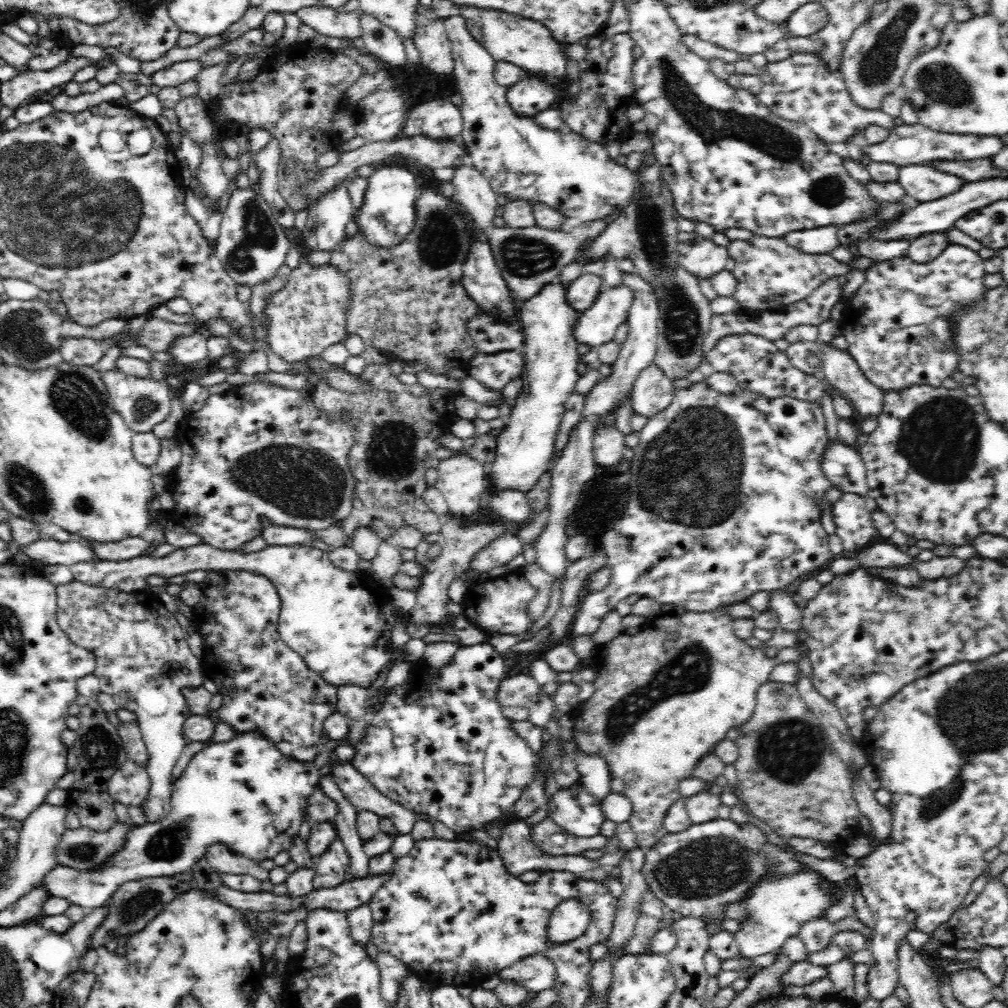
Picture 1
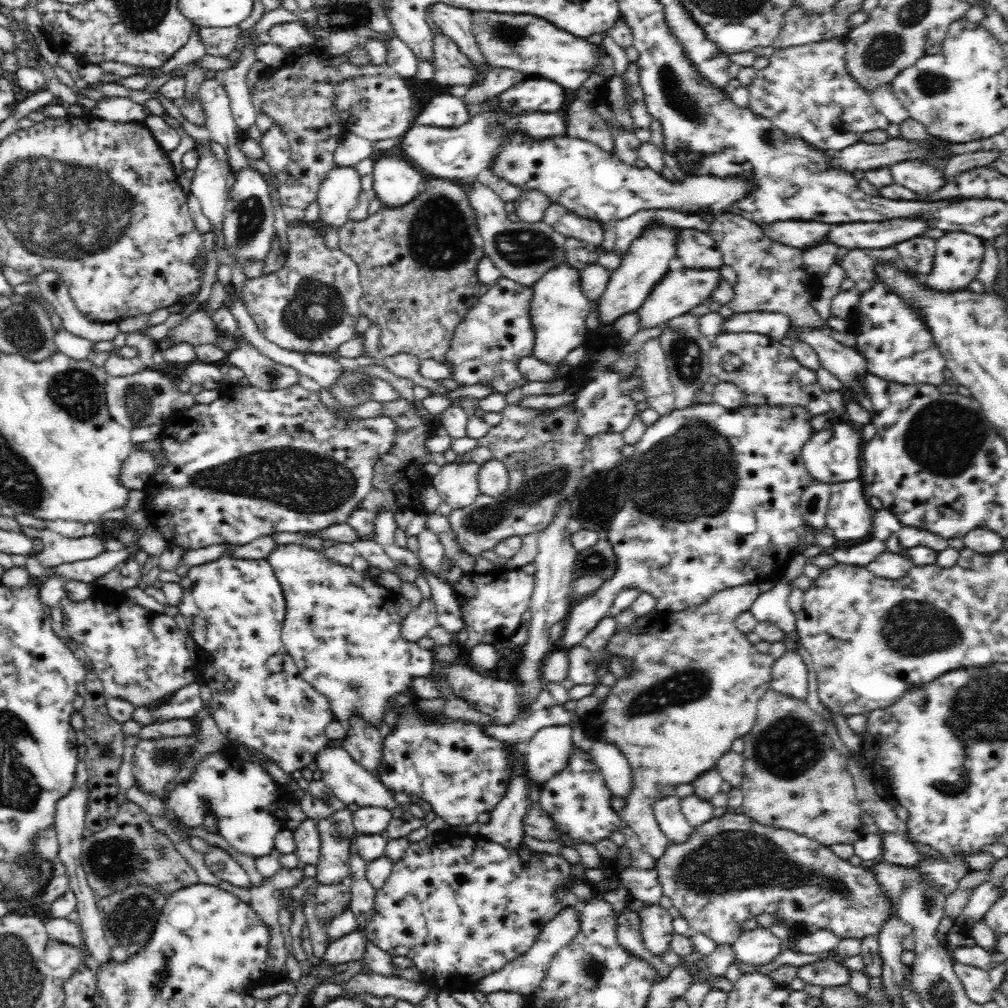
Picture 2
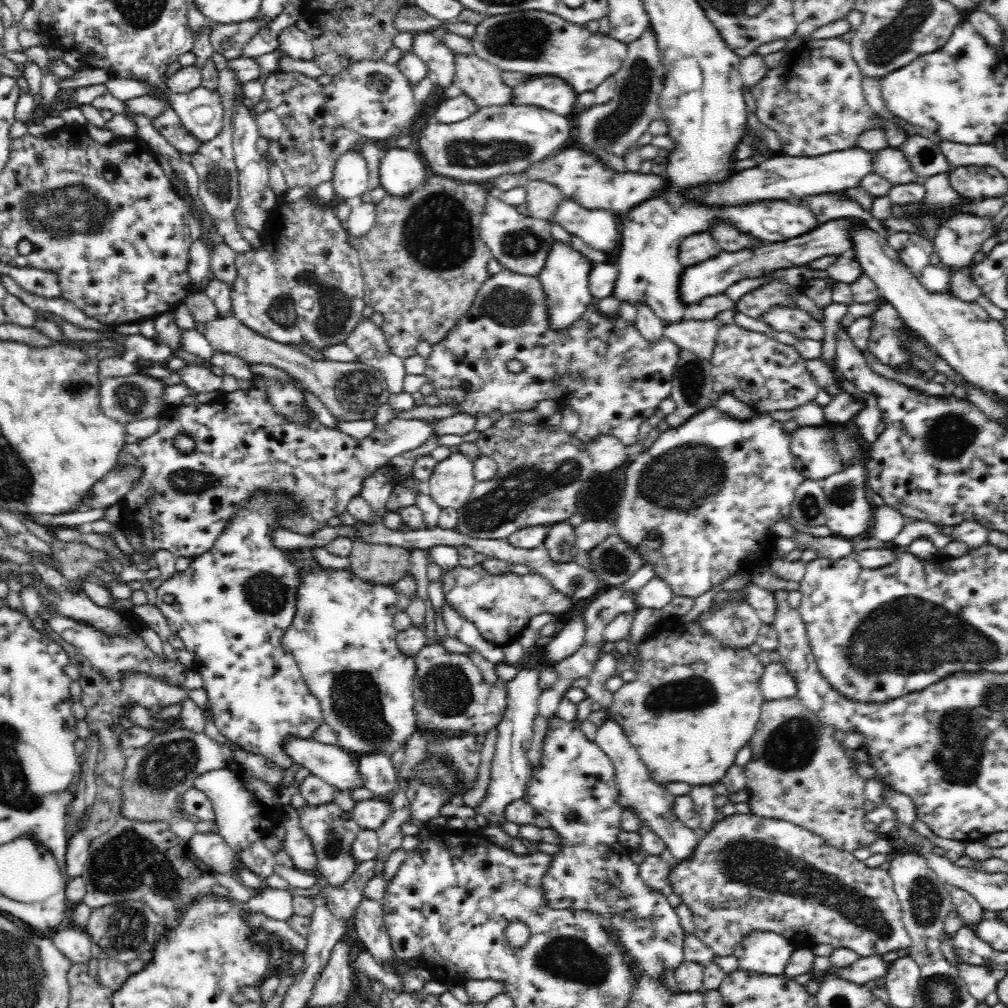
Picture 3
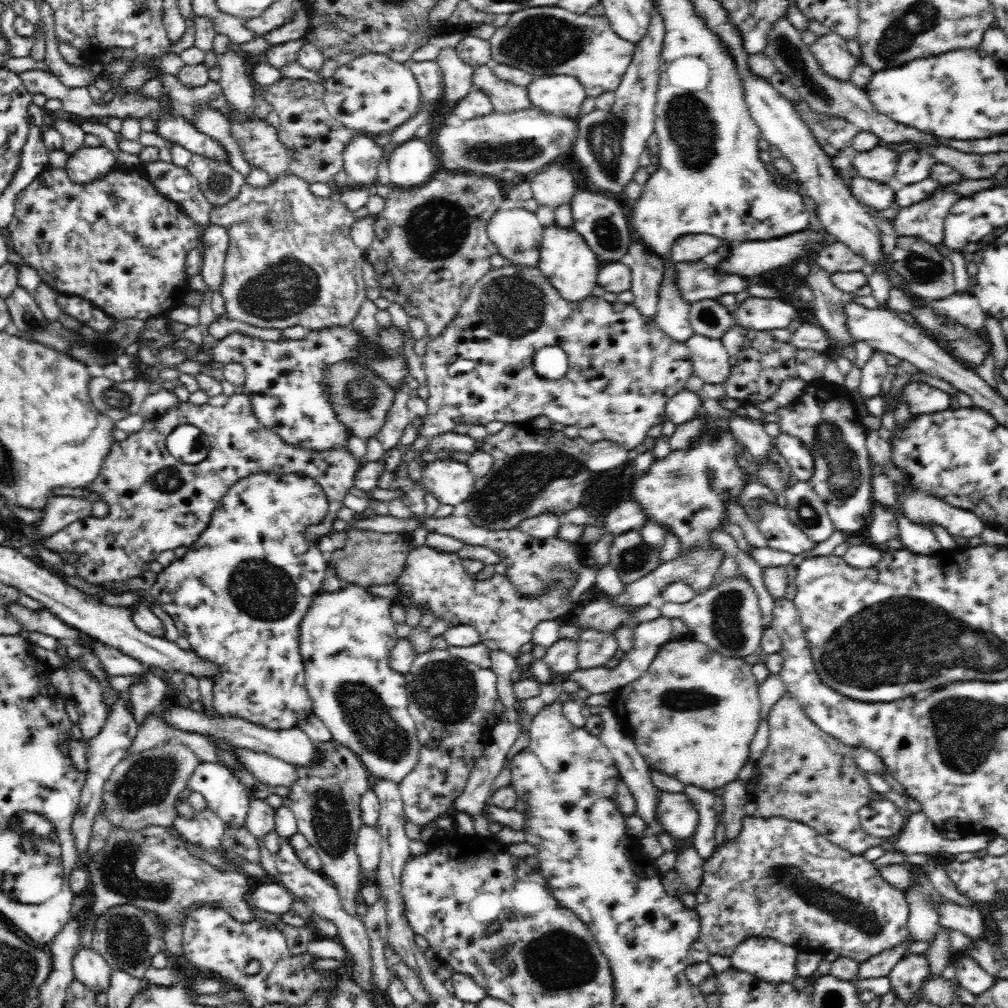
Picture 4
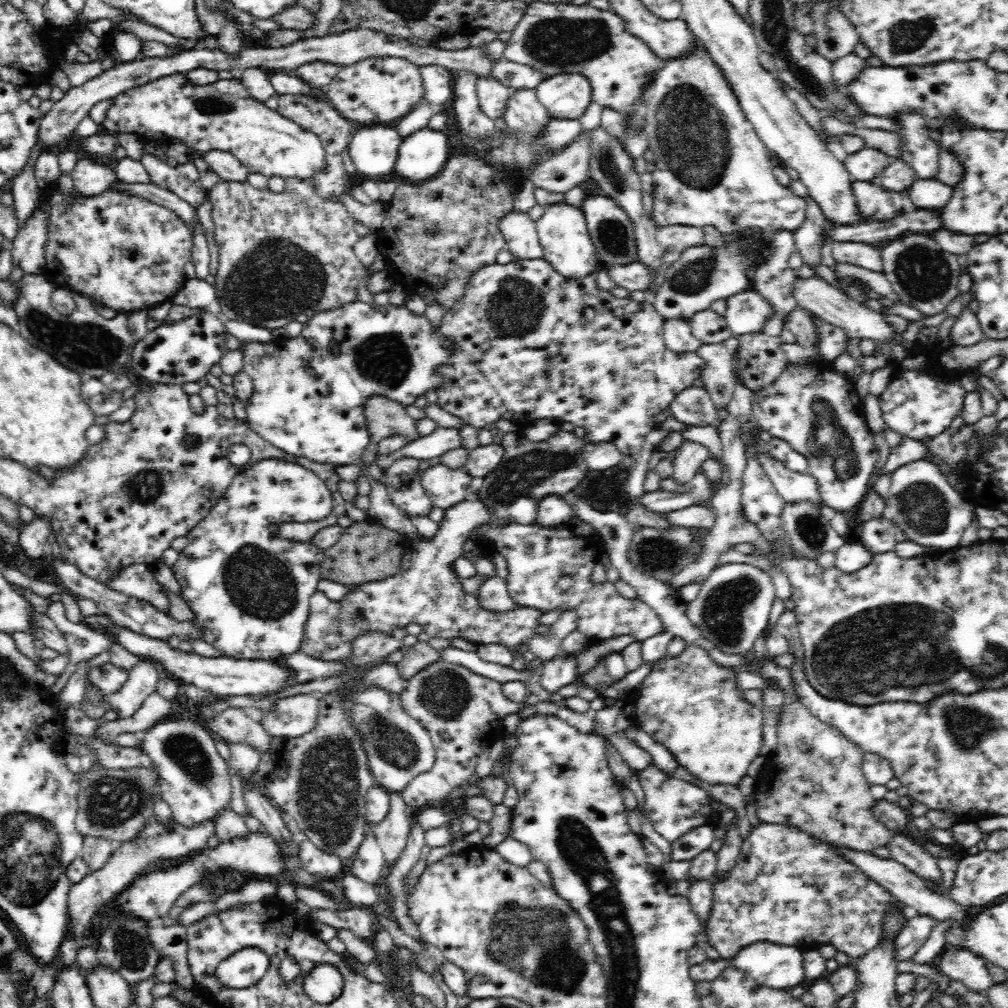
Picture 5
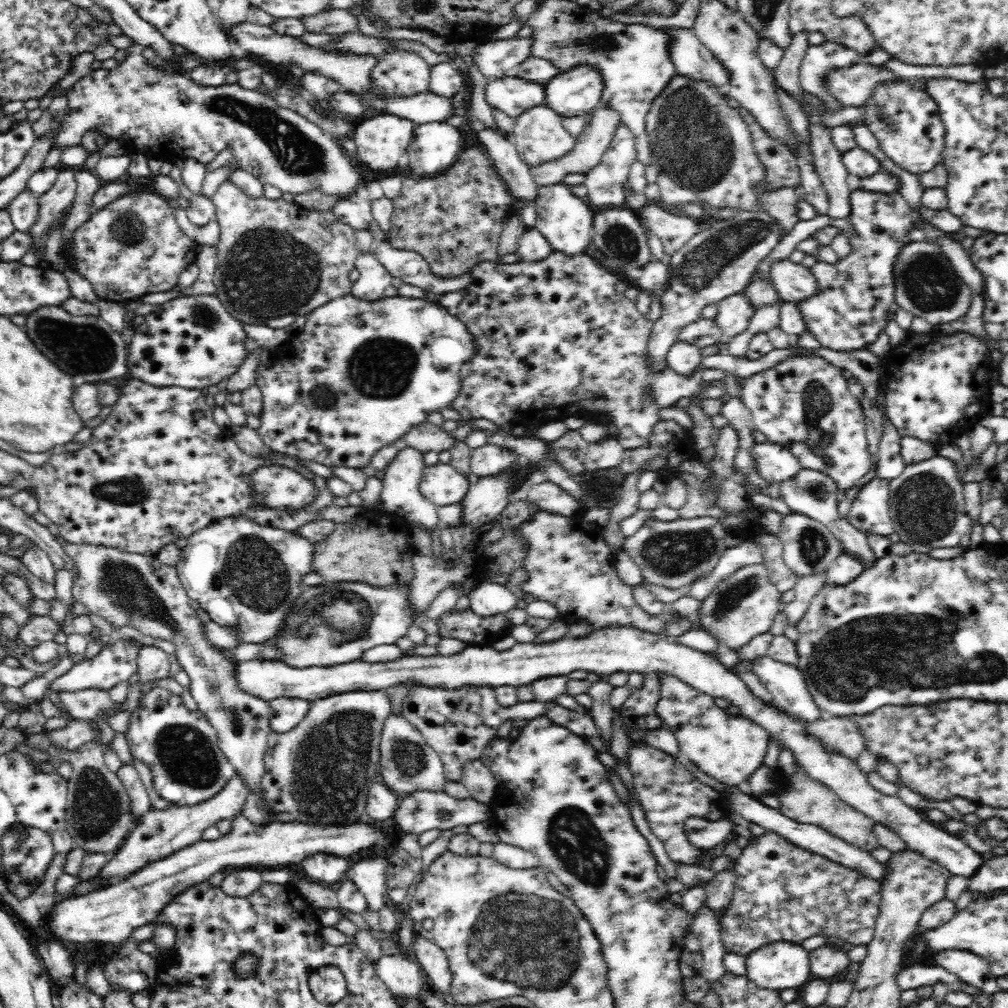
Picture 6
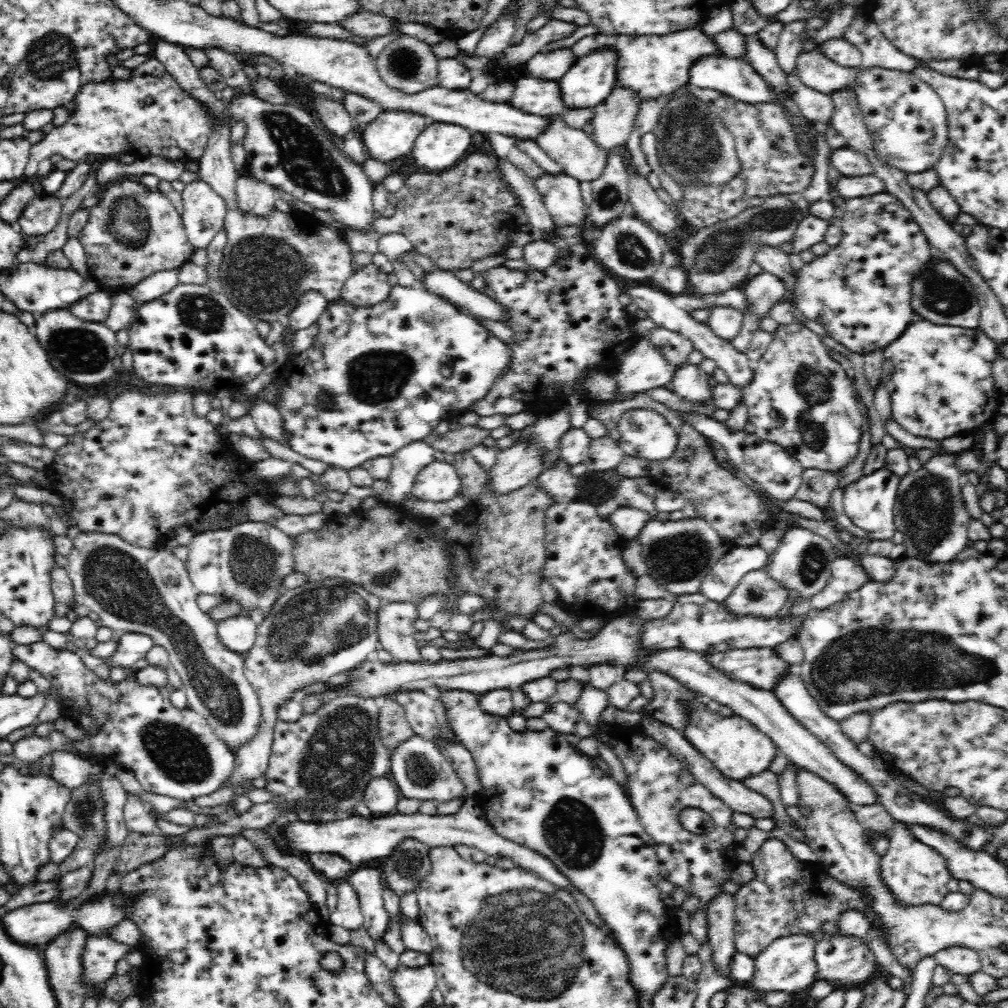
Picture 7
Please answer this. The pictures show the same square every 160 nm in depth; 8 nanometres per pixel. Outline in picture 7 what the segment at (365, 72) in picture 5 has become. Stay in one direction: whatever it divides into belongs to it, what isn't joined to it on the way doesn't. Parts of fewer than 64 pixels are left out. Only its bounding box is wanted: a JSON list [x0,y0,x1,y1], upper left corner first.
[377,36,438,94]

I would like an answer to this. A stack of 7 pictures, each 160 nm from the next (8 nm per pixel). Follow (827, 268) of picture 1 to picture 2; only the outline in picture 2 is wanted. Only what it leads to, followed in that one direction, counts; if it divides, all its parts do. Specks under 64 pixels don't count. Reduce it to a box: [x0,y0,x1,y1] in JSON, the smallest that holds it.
[710,213,901,340]

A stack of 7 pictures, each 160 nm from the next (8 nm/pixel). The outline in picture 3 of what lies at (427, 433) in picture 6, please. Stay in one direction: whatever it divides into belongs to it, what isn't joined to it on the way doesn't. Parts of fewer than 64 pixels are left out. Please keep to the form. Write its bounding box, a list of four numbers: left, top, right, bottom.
[183,290,389,420]

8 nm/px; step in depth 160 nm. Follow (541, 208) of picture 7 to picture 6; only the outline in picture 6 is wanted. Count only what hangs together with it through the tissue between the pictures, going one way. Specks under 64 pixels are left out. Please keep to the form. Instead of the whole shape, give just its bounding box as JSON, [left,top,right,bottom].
[471,126,540,201]

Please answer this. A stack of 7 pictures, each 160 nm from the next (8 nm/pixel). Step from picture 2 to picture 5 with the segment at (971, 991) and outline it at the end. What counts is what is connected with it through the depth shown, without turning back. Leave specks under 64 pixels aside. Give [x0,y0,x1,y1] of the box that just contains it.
[935,948,995,993]

